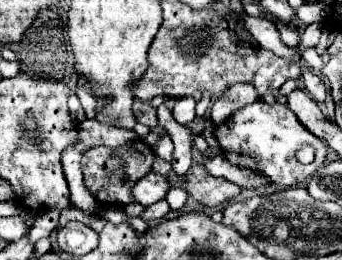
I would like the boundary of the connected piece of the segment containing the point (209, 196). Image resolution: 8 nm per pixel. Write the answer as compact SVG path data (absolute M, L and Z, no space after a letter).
M156 155L152 163L152 173L162 173L162 177L170 181L170 187L184 189L190 197L194 197L198 203L206 207L226 205L232 199L236 199L242 191L238 185L230 183L228 179L212 177L202 163L192 165L186 175L176 175L170 161Z

